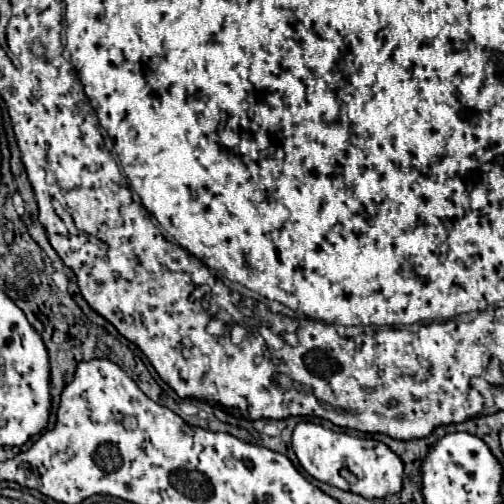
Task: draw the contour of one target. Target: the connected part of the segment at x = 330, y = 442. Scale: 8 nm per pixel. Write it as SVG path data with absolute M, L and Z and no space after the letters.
M298 422L292 434L292 450L300 466L312 478L340 490L350 490L364 498L384 498L386 494L396 494L402 488L402 460L378 440L354 438L314 422Z

